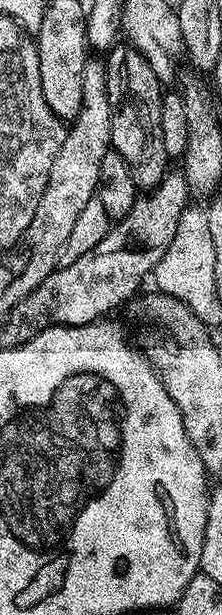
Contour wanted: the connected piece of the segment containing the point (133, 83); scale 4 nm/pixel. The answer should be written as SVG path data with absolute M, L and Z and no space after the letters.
M114 46L108 52L104 64L107 70L106 91L113 110L110 139L112 150L117 151L129 166L131 177L138 188L148 193L163 182L171 164L171 158L164 148L163 126L160 125L163 84L155 77L151 65L134 47Z

